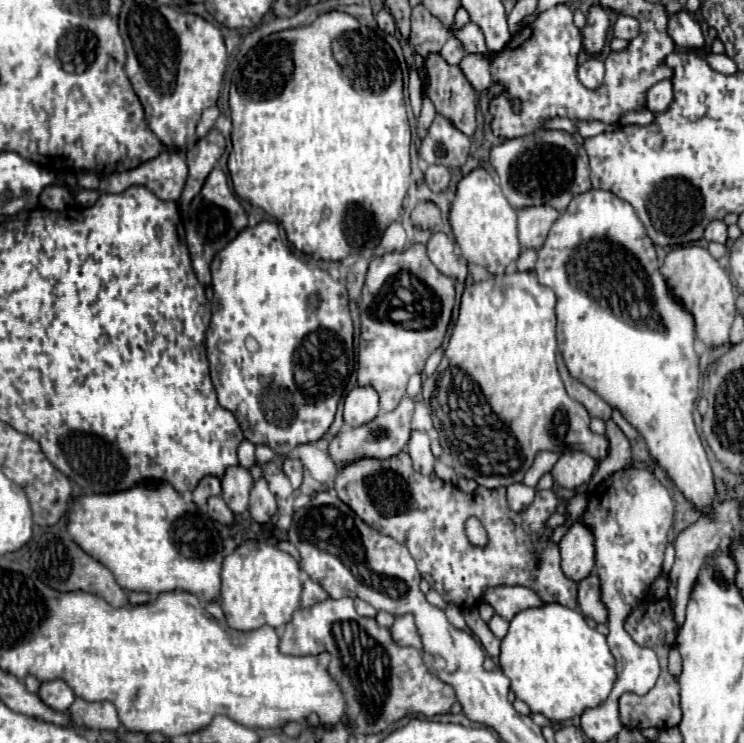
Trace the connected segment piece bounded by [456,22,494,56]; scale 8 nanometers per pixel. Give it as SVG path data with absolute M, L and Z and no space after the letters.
M466 24L462 30L456 32L456 38L464 44L464 50L468 54L488 54L488 56L494 56L486 44L484 44L484 34L480 32L480 28L476 24Z

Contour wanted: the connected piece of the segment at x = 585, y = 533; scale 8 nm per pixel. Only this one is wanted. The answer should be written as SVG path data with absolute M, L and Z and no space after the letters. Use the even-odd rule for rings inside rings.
M578 518L560 540L562 570L568 578L580 582L594 570L594 534L588 524Z

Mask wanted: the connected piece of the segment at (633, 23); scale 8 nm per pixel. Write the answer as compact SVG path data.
M618 16L618 20L612 24L612 34L616 38L624 38L624 40L632 40L638 36L638 20L634 20L632 16Z

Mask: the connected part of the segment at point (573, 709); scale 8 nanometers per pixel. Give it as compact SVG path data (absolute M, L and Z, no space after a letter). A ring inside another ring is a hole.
M540 604L536 608L520 610L508 628L508 634L500 644L500 668L510 678L510 690L528 704L532 712L544 714L550 722L564 722L580 716L586 706L598 706L604 702L616 682L614 658L608 650L606 636L586 624L582 612L566 608L562 604Z

